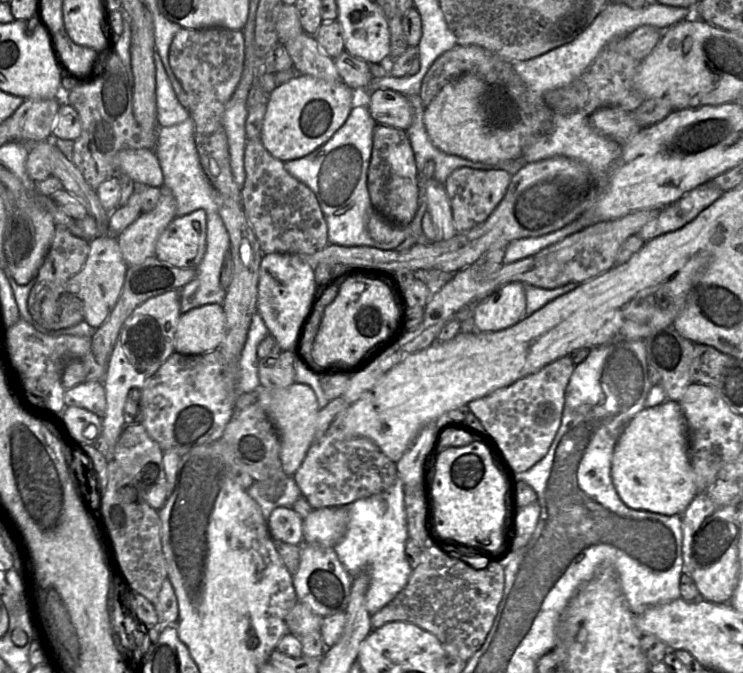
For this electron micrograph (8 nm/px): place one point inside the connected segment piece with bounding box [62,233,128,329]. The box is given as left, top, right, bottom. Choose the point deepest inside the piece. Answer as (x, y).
(99, 284)

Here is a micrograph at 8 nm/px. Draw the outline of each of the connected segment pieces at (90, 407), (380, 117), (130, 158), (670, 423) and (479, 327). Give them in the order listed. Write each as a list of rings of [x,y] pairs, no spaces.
[[[100,381],[80,383],[64,391],[66,407],[79,407],[103,418],[106,412],[106,395],[104,385]]]
[[[377,90],[366,97],[366,106],[377,124],[407,130],[413,111],[407,97],[394,90]]]
[[[124,149],[114,157],[114,171],[128,175],[135,183],[162,187],[164,175],[154,150]]]
[[[666,399],[633,417],[615,446],[611,478],[619,498],[628,507],[664,515],[683,514],[698,491],[689,458],[688,429],[679,402]]]
[[[510,282],[496,289],[476,306],[472,324],[478,332],[496,332],[515,325],[525,317],[524,284]]]

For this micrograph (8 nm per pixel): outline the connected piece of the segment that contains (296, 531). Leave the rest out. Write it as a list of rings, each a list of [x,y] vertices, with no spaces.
[[[278,507],[267,519],[271,537],[292,545],[303,542],[303,518],[292,507]]]

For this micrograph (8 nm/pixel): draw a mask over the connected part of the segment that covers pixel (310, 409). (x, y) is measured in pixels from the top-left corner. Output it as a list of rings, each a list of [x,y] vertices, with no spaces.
[[[294,382],[282,389],[264,389],[260,386],[257,401],[265,409],[279,433],[282,469],[288,477],[291,477],[302,464],[309,447],[315,440],[320,409],[316,396],[308,385]]]

